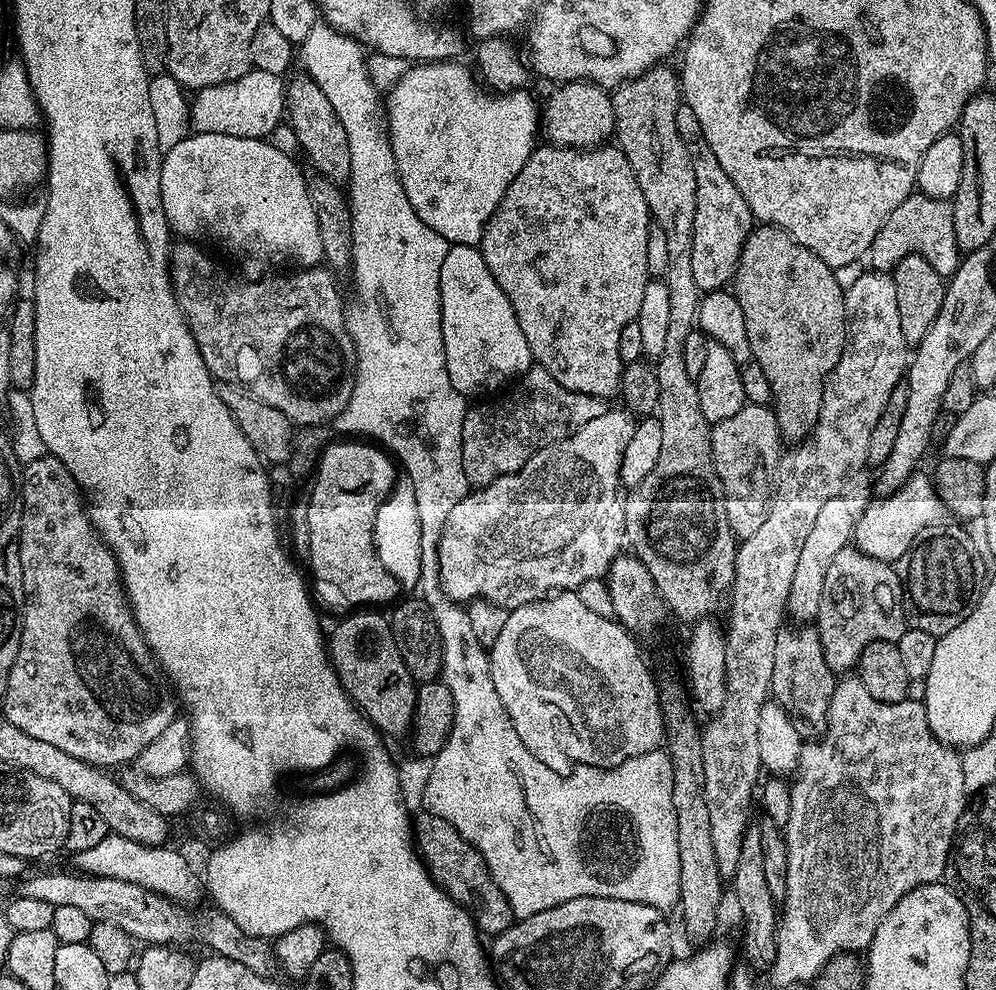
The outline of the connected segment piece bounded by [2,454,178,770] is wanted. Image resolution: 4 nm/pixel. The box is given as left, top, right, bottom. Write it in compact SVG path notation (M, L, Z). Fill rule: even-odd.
M47 454L36 456L28 465L23 465L22 475L18 480L20 493L20 565L22 566L22 586L24 587L24 621L22 622L22 638L18 646L18 658L14 658L14 666L10 670L10 678L6 682L6 698L2 701L3 719L14 722L18 730L31 734L41 742L50 746L58 746L58 750L66 750L66 754L74 754L87 764L94 764L103 770L112 770L115 764L135 761L136 757L170 726L178 716L178 697L164 669L156 662L156 657L148 648L136 619L132 617L132 609L128 606L128 595L124 593L124 585L120 568L116 565L116 555L111 552L102 537L96 532L91 518L88 517L85 493L80 491L76 480L58 462L58 458Z

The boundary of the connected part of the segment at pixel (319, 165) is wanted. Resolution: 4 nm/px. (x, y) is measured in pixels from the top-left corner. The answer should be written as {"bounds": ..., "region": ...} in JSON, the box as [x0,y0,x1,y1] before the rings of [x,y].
{"bounds":[286,78,350,185],"region":[[[301,78],[287,85],[286,120],[292,123],[292,132],[301,150],[308,155],[309,162],[316,167],[315,171],[335,185],[343,185],[350,174],[350,146],[346,130],[342,122],[338,122],[338,114],[334,114],[326,94],[322,94],[313,80]]]}

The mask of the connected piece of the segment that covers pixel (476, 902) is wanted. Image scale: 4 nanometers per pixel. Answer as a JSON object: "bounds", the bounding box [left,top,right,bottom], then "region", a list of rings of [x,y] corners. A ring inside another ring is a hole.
{"bounds":[414,810,514,938],"region":[[[427,810],[421,812],[421,816],[414,820],[414,843],[432,879],[453,900],[471,911],[477,928],[485,937],[495,938],[505,932],[514,923],[512,907],[492,880],[482,854],[473,844],[466,842],[466,838],[462,838],[462,834],[458,834],[458,830],[446,822],[446,818],[438,818],[438,814]]]}

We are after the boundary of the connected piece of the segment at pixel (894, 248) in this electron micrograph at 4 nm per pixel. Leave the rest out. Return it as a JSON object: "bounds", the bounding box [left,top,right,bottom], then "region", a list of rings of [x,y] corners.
{"bounds":[866,194,962,278],"region":[[[913,194],[882,222],[882,230],[874,238],[871,248],[866,253],[872,259],[871,267],[877,272],[891,273],[898,262],[907,256],[921,256],[938,270],[938,274],[950,278],[958,270],[962,253],[958,238],[954,238],[954,210],[951,203],[938,198]]]}

